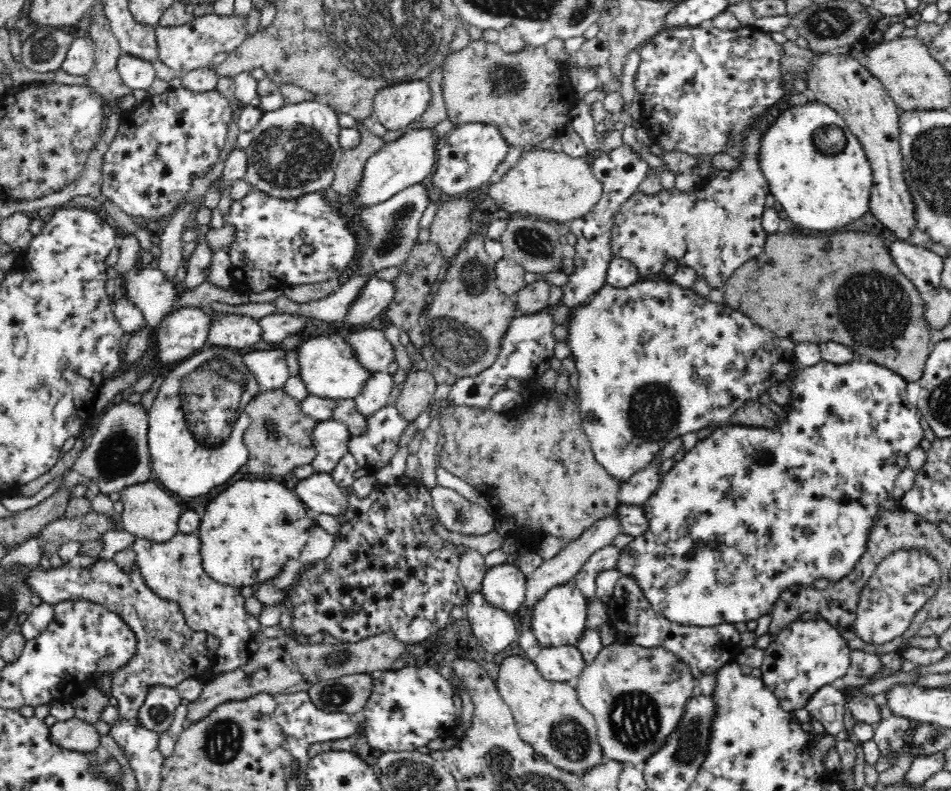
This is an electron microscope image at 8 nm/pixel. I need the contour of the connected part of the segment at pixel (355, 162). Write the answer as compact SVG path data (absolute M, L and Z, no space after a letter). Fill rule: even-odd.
M364 125L358 126L358 131L362 142L353 149L344 149L336 170L334 170L334 178L330 188L336 194L350 195L356 190L356 186L362 180L362 168L364 168L366 160L385 144L382 138L372 134L370 130L364 128Z

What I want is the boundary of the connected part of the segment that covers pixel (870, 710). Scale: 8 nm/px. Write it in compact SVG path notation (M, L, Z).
M846 686L842 693L854 720L878 728L879 722L884 720L884 715L881 712L881 705L872 696L862 692L858 686Z

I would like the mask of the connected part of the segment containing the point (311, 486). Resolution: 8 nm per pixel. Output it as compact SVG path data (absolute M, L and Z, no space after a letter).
M316 473L301 480L294 492L302 499L305 507L316 515L331 514L337 518L347 509L347 493L332 479L330 473Z

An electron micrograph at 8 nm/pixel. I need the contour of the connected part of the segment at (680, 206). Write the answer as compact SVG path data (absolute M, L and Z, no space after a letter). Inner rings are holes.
M756 121L750 124L748 134L738 144L740 156L737 158L737 168L727 170L728 176L701 173L701 179L690 191L680 191L674 187L662 188L656 194L644 194L638 190L621 204L613 218L610 238L612 258L624 258L634 263L640 280L664 277L664 266L671 260L676 266L689 266L696 270L697 278L706 282L710 288L724 291L734 271L756 258L764 250L767 241L768 234L761 225L761 216L766 208L766 197L771 192L769 182L759 165L759 150L762 138L769 128L761 129L755 123Z

